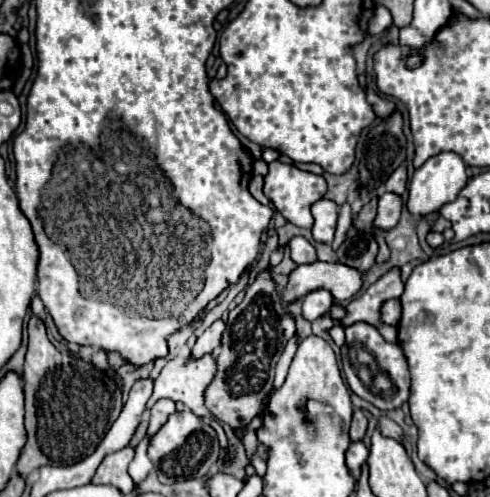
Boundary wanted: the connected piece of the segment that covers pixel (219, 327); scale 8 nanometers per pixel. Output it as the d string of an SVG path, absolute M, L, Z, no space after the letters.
M219 319L215 321L209 329L203 331L203 335L197 337L197 343L193 345L191 351L191 359L201 359L207 353L213 353L213 349L217 349L221 345L221 333L225 331L225 323Z

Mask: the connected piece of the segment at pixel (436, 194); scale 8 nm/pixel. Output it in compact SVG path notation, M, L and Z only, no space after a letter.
M453 151L439 153L431 159L427 159L421 167L415 169L411 181L409 181L409 199L407 207L413 215L429 215L439 211L445 203L453 201L457 193L467 185L469 175L467 175L467 163Z

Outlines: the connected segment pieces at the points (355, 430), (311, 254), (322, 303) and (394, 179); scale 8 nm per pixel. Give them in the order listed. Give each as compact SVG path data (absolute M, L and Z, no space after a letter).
M361 409L353 411L353 423L351 423L351 441L361 441L367 431L367 417Z
M293 237L289 241L289 249L291 249L291 259L297 265L305 265L305 263L315 263L317 261L315 249L305 237Z
M317 289L317 293L309 293L309 297L303 299L303 317L307 321L315 321L323 317L333 305L333 297L325 293L325 289Z
M401 165L401 169L397 169L397 173L393 173L387 181L387 191L389 193L397 193L397 195L403 195L407 189L407 171L405 167Z

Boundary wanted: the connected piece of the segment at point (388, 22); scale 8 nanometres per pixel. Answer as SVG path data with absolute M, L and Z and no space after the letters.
M375 11L373 13L373 17L371 17L371 21L369 21L369 29L367 29L367 33L369 35L379 35L379 33L383 33L387 27L391 27L393 25L393 17L391 17L391 11Z

